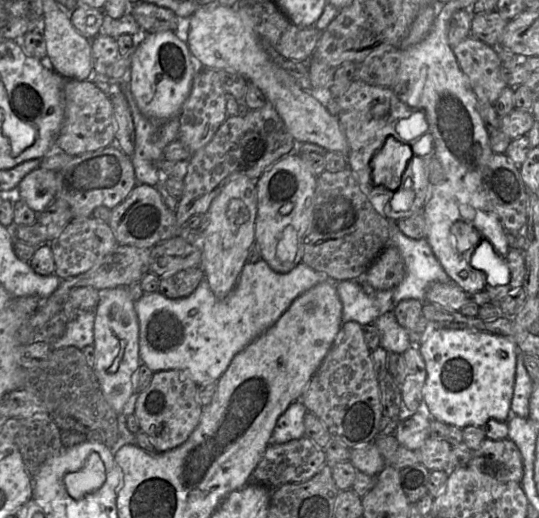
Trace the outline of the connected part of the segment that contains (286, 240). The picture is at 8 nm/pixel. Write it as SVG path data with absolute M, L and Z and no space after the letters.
M291 153L276 161L256 180L257 217L255 240L259 246L261 258L276 272L287 273L302 263L304 238L314 218L314 204L317 177L299 153Z

